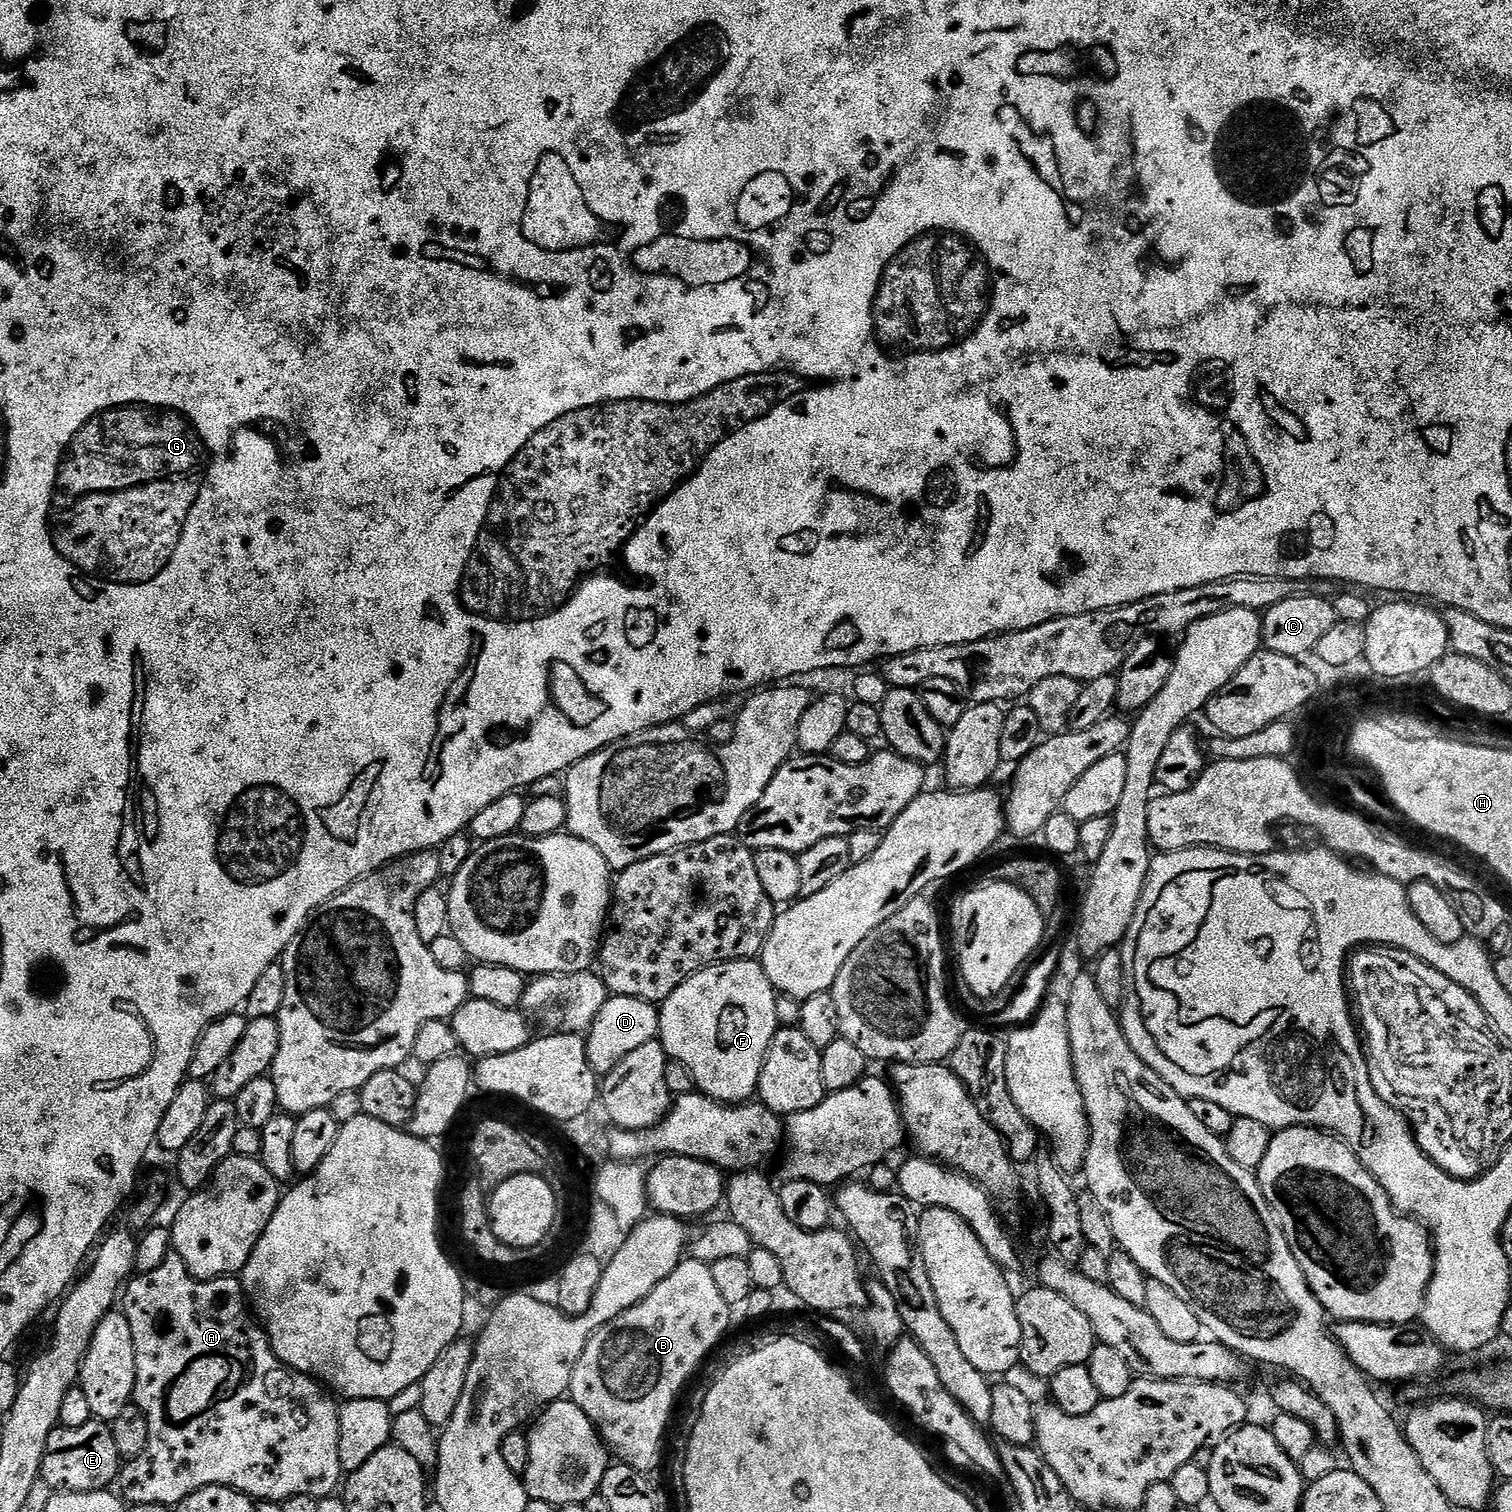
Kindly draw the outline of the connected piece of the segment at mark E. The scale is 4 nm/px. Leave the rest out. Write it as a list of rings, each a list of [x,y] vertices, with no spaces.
[[[93,1419],[86,1426],[57,1426],[44,1451],[40,1475],[56,1492],[103,1492],[117,1483],[122,1467],[114,1434],[105,1421]]]

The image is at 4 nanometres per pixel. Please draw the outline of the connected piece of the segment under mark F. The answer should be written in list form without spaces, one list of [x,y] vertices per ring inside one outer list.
[[[759,959],[755,960],[731,960],[725,964],[712,964],[708,968],[695,972],[686,982],[682,982],[682,986],[678,986],[678,990],[674,990],[674,994],[670,994],[670,998],[666,998],[664,1003],[659,1005],[660,1010],[660,1035],[658,1037],[660,1044],[666,1050],[669,1060],[677,1060],[682,1062],[682,1066],[686,1066],[686,1070],[690,1070],[692,1075],[692,1083],[703,1095],[709,1096],[712,1100],[716,1100],[720,1104],[743,1104],[751,1101],[757,1095],[760,1087],[760,1075],[762,1074],[762,1066],[766,1054],[770,1050],[770,1042],[774,1038],[777,1030],[776,1022],[776,998],[777,991],[773,988],[770,978],[766,978],[766,970],[763,963]]]

